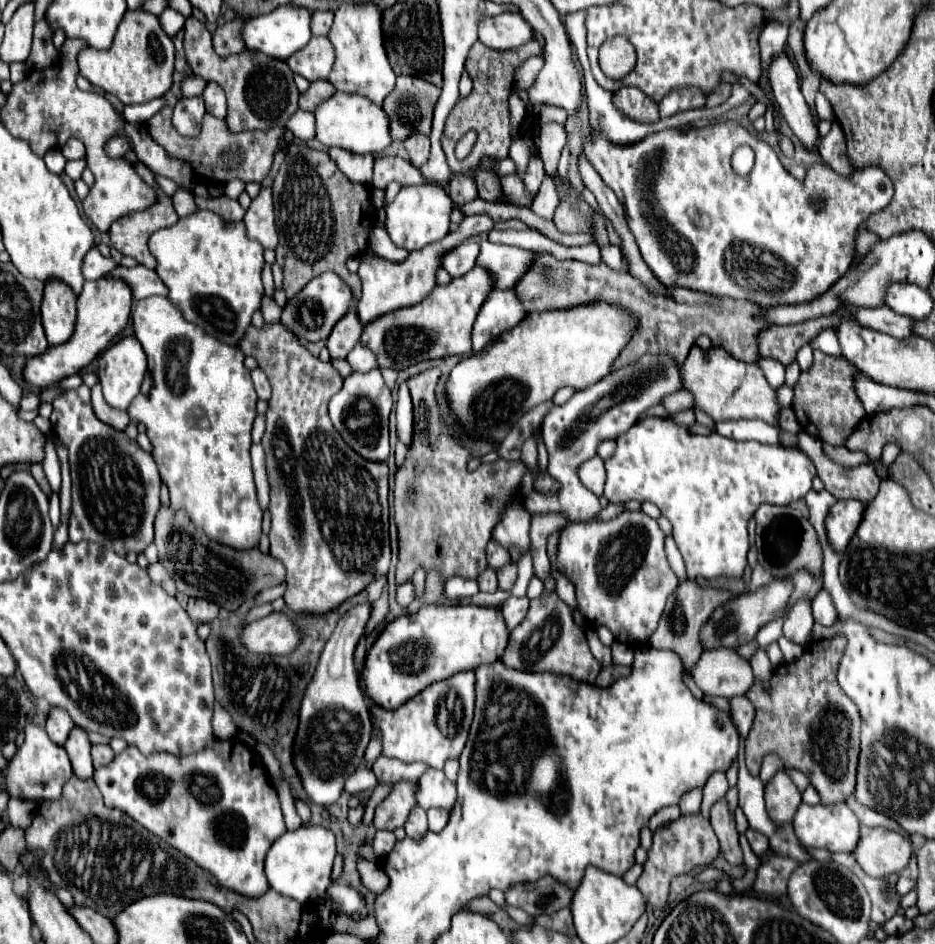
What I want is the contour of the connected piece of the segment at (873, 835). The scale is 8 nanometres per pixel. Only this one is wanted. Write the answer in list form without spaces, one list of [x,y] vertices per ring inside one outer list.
[[[872,828],[870,834],[862,834],[854,854],[868,876],[886,878],[908,866],[914,848],[910,836],[888,828]]]

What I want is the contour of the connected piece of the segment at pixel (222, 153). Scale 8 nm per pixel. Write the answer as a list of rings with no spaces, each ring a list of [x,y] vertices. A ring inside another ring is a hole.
[[[164,106],[158,114],[154,114],[146,122],[148,134],[160,146],[164,146],[174,158],[182,158],[182,160],[190,162],[196,178],[202,178],[204,182],[216,182],[216,184],[226,184],[234,178],[240,178],[244,182],[262,182],[268,176],[268,172],[272,168],[274,154],[276,154],[282,138],[288,132],[284,126],[274,126],[266,132],[254,130],[254,132],[230,134],[224,120],[214,118],[212,114],[206,114],[204,120],[202,120],[200,136],[198,138],[184,138],[174,130],[174,126],[170,122],[170,116],[172,116],[170,106]]]

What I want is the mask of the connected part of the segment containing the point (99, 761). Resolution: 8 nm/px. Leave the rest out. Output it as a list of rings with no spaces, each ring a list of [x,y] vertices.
[[[96,744],[92,746],[92,760],[94,760],[94,766],[108,766],[112,760],[114,760],[114,752],[108,744]]]

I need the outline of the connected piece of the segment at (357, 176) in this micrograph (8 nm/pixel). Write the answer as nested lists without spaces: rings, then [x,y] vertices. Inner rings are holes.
[[[328,148],[328,154],[352,182],[370,184],[372,160],[374,160],[372,154],[354,154],[344,148]]]

